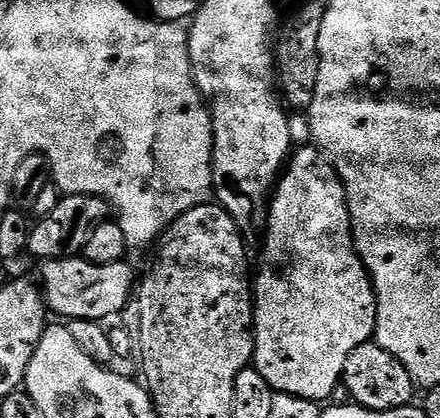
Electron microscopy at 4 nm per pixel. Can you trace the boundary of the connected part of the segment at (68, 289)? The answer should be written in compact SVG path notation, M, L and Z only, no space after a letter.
M62 257L60 261L44 261L43 300L47 302L47 308L59 319L72 321L73 319L89 319L102 322L103 317L111 317L119 313L127 305L127 300L132 300L137 289L135 281L135 269L130 265L130 260L124 259L117 263L89 263L82 257Z

